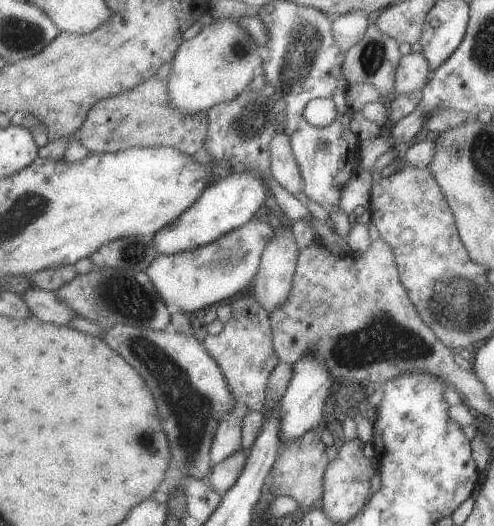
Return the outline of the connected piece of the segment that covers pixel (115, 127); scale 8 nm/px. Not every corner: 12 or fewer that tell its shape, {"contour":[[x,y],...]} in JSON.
{"contour":[[169,77],[98,102],[82,129],[41,148],[64,161],[166,145],[196,155],[209,112],[174,107]]}

